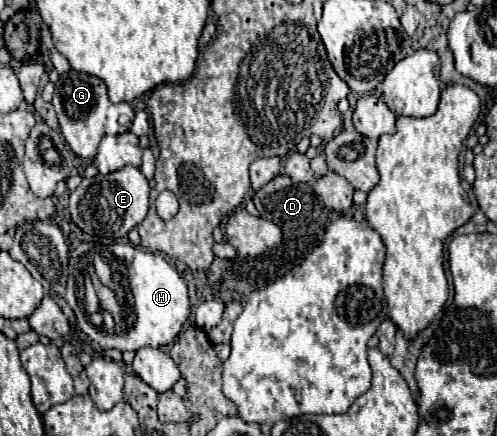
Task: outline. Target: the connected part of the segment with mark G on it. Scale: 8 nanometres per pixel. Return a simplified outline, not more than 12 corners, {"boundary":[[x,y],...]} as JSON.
{"boundary":[[67,71],[53,107],[71,151],[93,159],[103,135],[129,131],[99,77]]}

